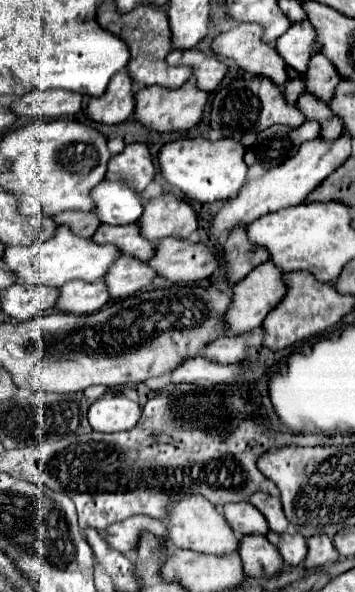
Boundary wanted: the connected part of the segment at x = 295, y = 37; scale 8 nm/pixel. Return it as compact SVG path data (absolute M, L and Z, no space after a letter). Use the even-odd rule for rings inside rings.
M308 20L292 24L278 40L276 40L276 52L284 58L284 62L294 68L296 72L304 74L308 58L314 54L312 42L314 42L314 28Z

